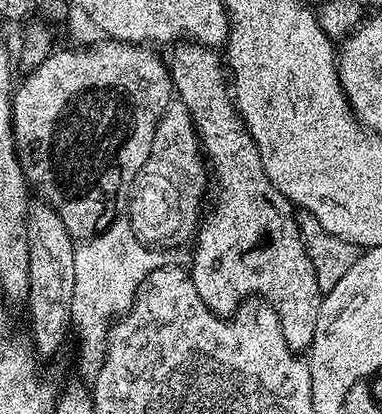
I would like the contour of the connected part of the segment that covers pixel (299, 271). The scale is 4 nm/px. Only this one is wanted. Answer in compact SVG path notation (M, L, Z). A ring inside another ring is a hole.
M183 40L181 43L175 44L173 49L174 58L169 58L168 61L170 81L174 85L174 93L176 94L177 100L184 103L184 107L190 113L190 118L194 124L194 130L198 133L198 141L202 145L202 152L208 162L209 172L212 174L212 197L214 193L214 202L212 202L211 205L209 202L208 208L205 210L204 216L197 226L197 229L199 228L198 246L194 249L194 266L189 266L188 269L192 283L196 287L196 295L200 295L200 299L204 301L204 307L208 307L218 317L227 319L233 317L234 314L242 308L244 303L249 302L254 298L261 299L265 304L270 305L271 308L274 309L275 315L278 316L282 334L288 343L288 347L295 351L309 350L310 345L313 343L313 336L316 332L317 315L320 313L324 294L316 283L316 271L312 271L312 259L308 259L308 251L304 247L302 236L298 230L298 219L295 206L276 186L274 186L272 179L268 179L268 175L264 171L264 163L260 159L260 151L256 147L252 135L246 130L246 124L242 122L242 116L238 114L238 108L234 106L234 99L231 90L228 88L228 73L224 68L224 61L220 56L219 50L208 45L198 45L194 41L188 40Z

